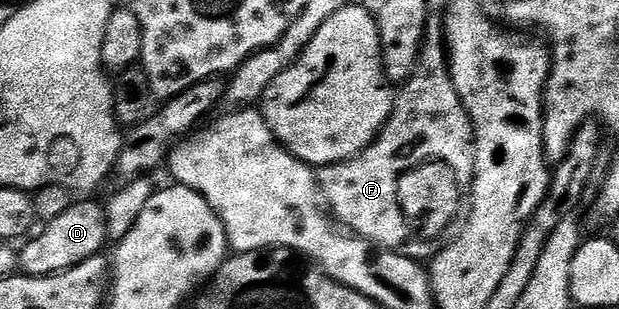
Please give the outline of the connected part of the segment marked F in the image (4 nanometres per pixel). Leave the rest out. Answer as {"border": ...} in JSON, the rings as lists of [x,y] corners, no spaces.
{"border":[[[431,18],[422,39],[418,66],[413,75],[401,84],[390,120],[382,126],[382,132],[374,143],[356,157],[317,168],[318,190],[329,214],[339,224],[342,222],[341,226],[351,236],[365,239],[371,245],[379,243],[382,251],[429,261],[438,254],[439,244],[411,236],[398,204],[398,179],[405,171],[411,171],[421,163],[437,161],[452,168],[459,184],[473,183],[473,141],[474,126],[470,124],[470,114],[464,109],[450,76],[443,20]]]}

